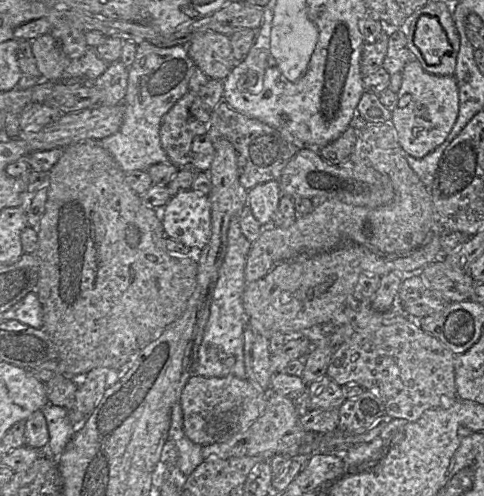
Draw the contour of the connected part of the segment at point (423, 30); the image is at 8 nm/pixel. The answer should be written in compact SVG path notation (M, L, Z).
M426 14L417 21L413 41L429 65L438 64L452 49L439 20Z

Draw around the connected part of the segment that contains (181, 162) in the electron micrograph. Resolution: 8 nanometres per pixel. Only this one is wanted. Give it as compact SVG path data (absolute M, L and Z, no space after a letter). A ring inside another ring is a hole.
M187 91L161 121L160 139L170 162L177 167L190 167L193 140L207 134L211 112L205 109L198 93Z

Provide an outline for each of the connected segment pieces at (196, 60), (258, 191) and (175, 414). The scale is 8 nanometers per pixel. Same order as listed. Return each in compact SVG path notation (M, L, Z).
M207 31L187 44L187 52L195 67L208 79L224 81L237 64L233 57L230 36Z
M277 180L259 184L248 191L248 206L263 226L272 226L273 216L282 196Z
M180 404L174 405L171 412L171 425L168 433L168 440L172 441L178 451L177 467L187 478L204 461L202 456L203 446L193 443L183 431L183 414Z

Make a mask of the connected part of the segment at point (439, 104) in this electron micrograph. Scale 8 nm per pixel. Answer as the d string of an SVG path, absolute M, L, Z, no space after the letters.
M411 58L403 69L401 86L393 103L391 123L402 149L420 159L442 144L454 125L459 111L457 80L426 72L419 61Z

